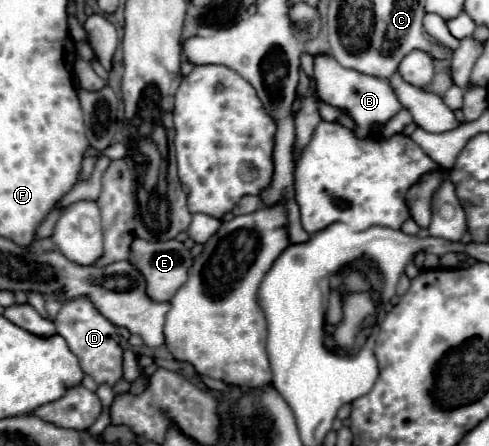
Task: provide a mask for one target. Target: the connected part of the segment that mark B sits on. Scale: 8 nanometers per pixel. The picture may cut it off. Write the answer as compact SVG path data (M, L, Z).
M318 54L314 58L314 78L318 80L318 96L322 102L328 102L334 108L340 108L348 112L358 124L356 136L366 138L368 132L374 132L376 122L386 124L396 112L400 112L402 104L398 104L398 98L394 96L392 88L386 84L386 80L378 80L374 76L362 76L358 72L350 72L348 68L342 68L334 56L330 54Z

